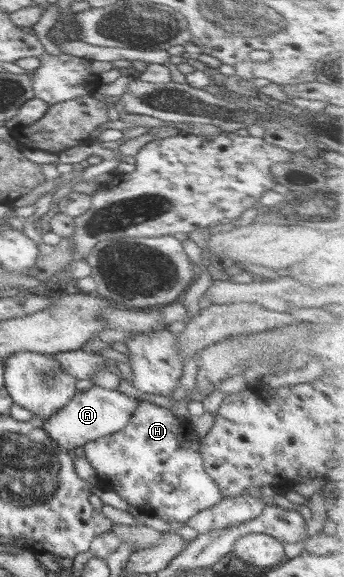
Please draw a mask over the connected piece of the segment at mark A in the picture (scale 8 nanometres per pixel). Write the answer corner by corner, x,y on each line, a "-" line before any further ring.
92,386
85,391
77,390
63,408
38,425
53,442
57,443
57,446
66,451
71,448
73,450
96,438
105,437
121,430
127,424
128,418
131,418
137,402
116,390
105,390
105,388

